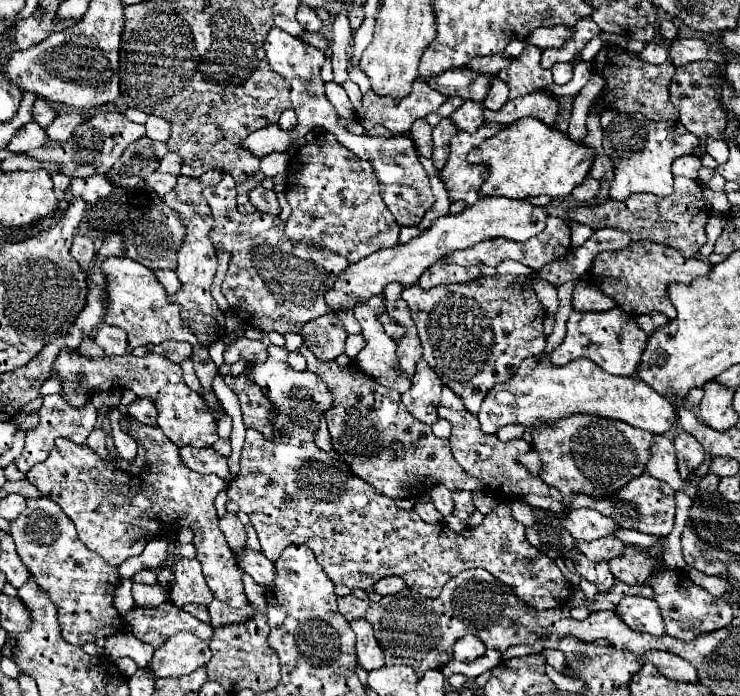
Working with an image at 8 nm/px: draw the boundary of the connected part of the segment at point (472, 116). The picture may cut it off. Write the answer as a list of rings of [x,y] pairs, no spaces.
[[[464,101],[462,107],[456,109],[450,117],[452,117],[452,121],[456,123],[458,129],[474,133],[484,123],[482,113],[484,113],[484,105],[482,103],[478,103],[478,101]]]

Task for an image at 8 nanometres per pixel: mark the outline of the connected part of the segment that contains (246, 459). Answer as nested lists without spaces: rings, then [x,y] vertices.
[[[270,345],[268,361],[262,365],[248,363],[246,375],[262,389],[262,393],[266,393],[266,397],[270,397],[274,409],[278,409],[278,417],[274,417],[274,429],[278,429],[280,435],[274,437],[274,441],[266,441],[266,437],[262,437],[262,433],[256,429],[246,431],[246,443],[240,457],[240,473],[238,479],[230,483],[226,495],[240,507],[240,511],[248,513],[258,533],[262,553],[270,561],[276,561],[282,549],[286,549],[290,543],[302,543],[314,551],[318,563],[334,583],[344,583],[350,589],[368,589],[372,583],[386,575],[398,575],[412,591],[424,597],[438,597],[442,587],[464,569],[482,567],[504,585],[510,585],[510,589],[518,593],[520,601],[526,601],[526,605],[538,611],[564,607],[568,603],[572,585],[550,557],[526,541],[526,527],[514,521],[508,503],[500,503],[484,517],[480,525],[466,527],[462,533],[450,531],[446,523],[442,523],[442,527],[424,523],[414,511],[398,509],[394,499],[378,493],[370,483],[350,473],[350,465],[332,461],[330,453],[322,453],[322,449],[314,445],[318,415],[326,413],[330,405],[334,405],[334,395],[330,395],[330,389],[326,389],[326,383],[320,377],[314,377],[310,371],[294,371],[288,365],[288,351],[284,347]]]

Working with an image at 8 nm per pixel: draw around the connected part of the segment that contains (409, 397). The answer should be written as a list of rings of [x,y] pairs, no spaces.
[[[424,359],[416,365],[416,375],[412,379],[412,387],[402,393],[402,405],[414,415],[418,421],[432,425],[438,421],[438,401],[440,401],[442,381],[432,367]]]

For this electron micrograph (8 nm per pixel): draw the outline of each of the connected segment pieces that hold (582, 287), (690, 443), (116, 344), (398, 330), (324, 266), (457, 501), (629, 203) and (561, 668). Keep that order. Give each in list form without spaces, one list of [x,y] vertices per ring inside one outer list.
[[[578,281],[572,297],[574,297],[574,307],[586,307],[588,311],[608,311],[618,307],[614,305],[614,301],[610,301],[610,297],[606,297],[606,293],[594,289],[594,285],[588,281]]]
[[[680,431],[674,437],[674,447],[678,457],[680,477],[686,481],[692,475],[692,471],[696,471],[702,465],[704,449],[702,445],[698,445],[698,441],[694,441],[694,437],[690,437],[690,433],[684,433],[684,431]]]
[[[102,325],[96,335],[94,341],[98,347],[104,349],[106,355],[124,355],[128,351],[128,341],[126,341],[126,331],[118,329],[114,325]]]
[[[384,313],[384,315],[380,317],[380,321],[384,323],[384,329],[386,329],[386,333],[388,333],[392,339],[396,339],[396,337],[404,335],[404,329],[402,329],[402,327],[398,327],[398,325],[388,317],[388,313]]]
[[[224,175],[224,179],[218,185],[204,189],[204,197],[214,215],[214,225],[208,233],[208,237],[216,249],[228,251],[232,255],[226,279],[222,283],[222,293],[230,305],[230,311],[238,319],[242,319],[246,325],[258,327],[264,333],[276,331],[280,335],[286,335],[286,333],[302,335],[302,325],[306,321],[312,321],[312,319],[318,319],[322,315],[333,312],[324,300],[324,294],[328,291],[328,282],[335,282],[338,275],[349,266],[349,263],[340,255],[320,251],[318,245],[304,243],[304,241],[290,241],[284,235],[284,221],[280,221],[280,217],[260,215],[260,213],[242,215],[238,211],[237,195],[236,182],[230,175]]]
[[[456,491],[452,495],[452,499],[454,499],[454,505],[456,505],[454,515],[460,517],[462,521],[468,521],[470,515],[476,511],[476,507],[472,503],[472,493],[468,493],[468,491]]]
[[[676,177],[674,191],[668,197],[658,197],[652,193],[634,193],[626,201],[610,201],[610,197],[596,205],[580,205],[576,209],[568,211],[568,217],[572,223],[584,223],[592,229],[602,227],[616,227],[626,233],[630,233],[632,241],[652,241],[652,243],[664,243],[678,251],[682,251],[684,257],[696,257],[700,247],[706,243],[706,223],[708,223],[710,209],[706,205],[706,199],[702,197],[698,181]]]
[[[544,649],[542,653],[546,653],[548,665],[552,665],[558,673],[566,675],[566,671],[568,671],[568,667],[566,667],[566,659],[564,659],[564,655],[562,655],[558,649]]]

